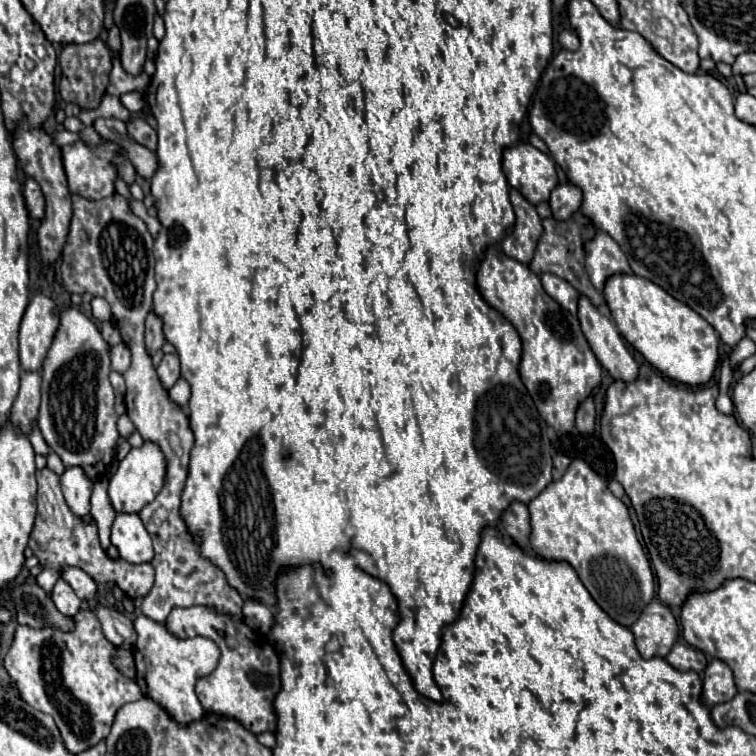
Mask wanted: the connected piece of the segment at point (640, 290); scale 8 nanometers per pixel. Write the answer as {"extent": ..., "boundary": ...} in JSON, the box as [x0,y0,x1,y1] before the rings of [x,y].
{"extent":[604,275,720,387],"boundary":[[[614,275],[614,279],[608,279],[604,299],[622,337],[662,375],[690,387],[704,385],[714,377],[720,359],[720,337],[716,329],[688,305],[638,275]]]}

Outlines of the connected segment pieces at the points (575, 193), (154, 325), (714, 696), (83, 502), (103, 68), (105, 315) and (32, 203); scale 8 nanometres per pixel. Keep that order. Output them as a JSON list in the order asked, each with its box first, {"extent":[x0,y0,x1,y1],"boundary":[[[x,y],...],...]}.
[{"extent":[550,181,582,219],"boundary":[[[570,181],[558,185],[552,191],[550,197],[550,207],[556,219],[568,219],[582,203],[582,189]]]},{"extent":[146,315,164,355],"boundary":[[[148,315],[146,319],[146,349],[150,355],[160,351],[164,345],[164,335],[162,335],[162,321],[156,315]]]},{"extent":[702,659,738,705],"boundary":[[[712,659],[710,665],[704,671],[704,691],[702,691],[702,701],[706,705],[716,705],[716,703],[726,703],[738,693],[734,685],[734,677],[730,667],[720,661]]]},{"extent":[60,467,92,523],"boundary":[[[72,467],[66,469],[64,475],[60,475],[60,483],[62,483],[62,493],[64,499],[70,507],[70,511],[82,521],[82,523],[90,523],[92,515],[90,515],[90,495],[92,495],[92,481],[86,479],[84,471],[80,467]]]},{"extent":[60,39,112,111],"boundary":[[[94,39],[84,45],[66,45],[60,53],[60,67],[62,67],[62,81],[60,81],[60,95],[66,103],[76,103],[82,111],[96,109],[106,93],[108,87],[108,73],[112,69],[112,49],[102,41]]]},{"extent":[92,297,110,321],"boundary":[[[94,297],[92,299],[92,313],[98,321],[104,321],[104,319],[110,319],[110,305],[102,299],[102,297]]]},{"extent":[24,179,44,219],"boundary":[[[28,179],[24,183],[24,197],[26,197],[26,207],[32,219],[42,219],[44,217],[44,195],[40,185],[34,179]]]}]

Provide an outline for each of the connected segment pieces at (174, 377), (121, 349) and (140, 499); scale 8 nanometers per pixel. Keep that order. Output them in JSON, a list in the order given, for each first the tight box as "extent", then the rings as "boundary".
[{"extent":[158,355,180,391],"boundary":[[[164,355],[158,371],[158,379],[162,383],[162,387],[168,391],[178,379],[180,379],[180,363],[176,355]]]},{"extent":[110,343,130,373],"boundary":[[[124,343],[112,345],[110,347],[110,361],[112,361],[114,371],[124,373],[130,367],[130,349]]]},{"extent":[108,443,166,513],"boundary":[[[144,443],[140,449],[132,449],[120,463],[114,477],[110,479],[108,499],[114,507],[114,511],[116,513],[140,513],[140,509],[144,505],[152,503],[154,497],[158,495],[158,491],[162,489],[164,469],[166,469],[166,465],[162,459],[162,451],[158,451],[158,447],[154,447],[152,443]]]}]

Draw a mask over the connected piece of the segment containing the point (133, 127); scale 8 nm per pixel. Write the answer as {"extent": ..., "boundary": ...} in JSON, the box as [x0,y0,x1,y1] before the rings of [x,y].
{"extent":[126,117,156,151],"boundary":[[[136,117],[136,119],[130,119],[126,123],[126,129],[128,129],[128,137],[144,147],[148,147],[150,151],[156,151],[156,131],[142,119],[142,117]]]}

